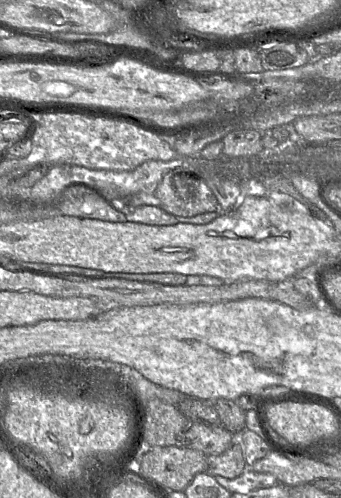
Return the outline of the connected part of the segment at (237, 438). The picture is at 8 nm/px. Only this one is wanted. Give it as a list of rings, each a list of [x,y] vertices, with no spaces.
[[[232,433],[230,446],[221,454],[207,456],[207,473],[233,479],[247,469],[242,433]]]

